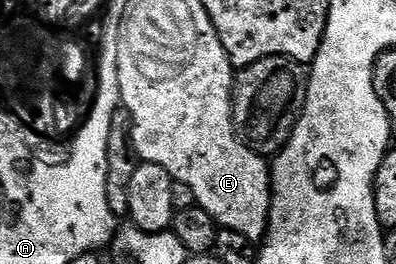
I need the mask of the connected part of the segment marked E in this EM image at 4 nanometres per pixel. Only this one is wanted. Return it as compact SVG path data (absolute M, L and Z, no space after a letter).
M195 19L195 23L205 23L205 25L195 29L195 33L205 33L205 35L197 37L197 41L201 41L201 45L199 45L199 51L195 53L195 59L193 59L191 67L185 71L185 75L181 75L177 79L171 79L171 81L147 81L151 85L151 95L149 95L151 105L131 105L127 108L131 116L133 153L140 162L157 163L157 167L165 167L165 171L169 171L172 179L185 183L196 195L196 205L201 206L205 211L209 211L209 215L213 215L213 219L220 227L241 231L241 235L245 235L250 241L258 242L267 236L267 220L271 210L271 170L268 162L259 154L254 153L250 144L244 143L235 131L235 121L231 118L231 90L235 84L235 73L229 55L225 55L225 47L221 47L221 39L217 35L213 23L211 21L199 21L199 19Z

